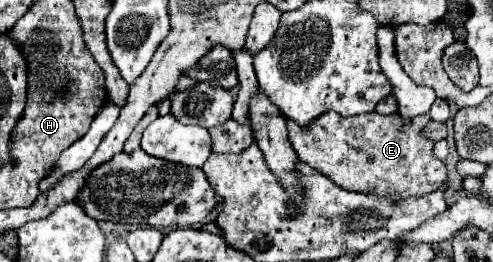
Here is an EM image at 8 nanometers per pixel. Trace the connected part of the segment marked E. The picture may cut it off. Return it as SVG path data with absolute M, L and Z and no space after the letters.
M374 111L354 115L354 117L340 117L338 113L324 113L308 129L300 129L298 125L292 125L292 121L288 121L288 137L300 161L322 171L336 185L348 191L390 195L396 199L410 197L410 195L422 197L422 195L436 191L438 185L442 185L446 179L446 165L432 155L434 143L422 135L422 129L428 121L430 117L426 115L426 117L416 117L416 121L412 121L410 125L400 125L400 117L378 115Z

